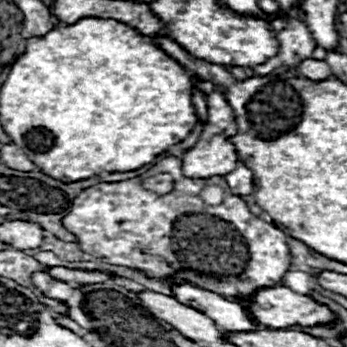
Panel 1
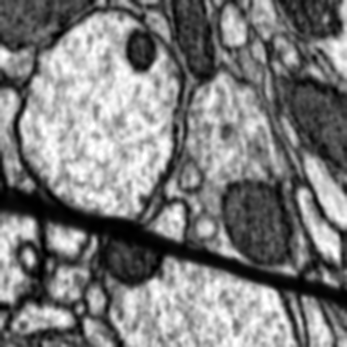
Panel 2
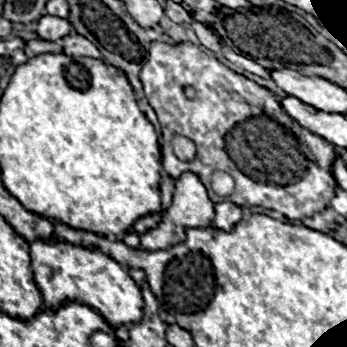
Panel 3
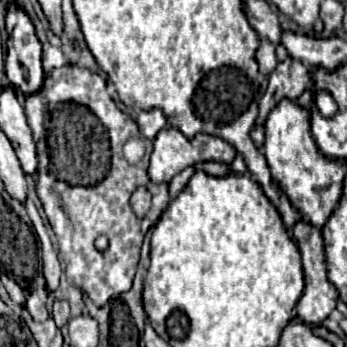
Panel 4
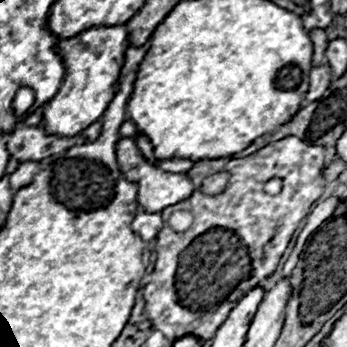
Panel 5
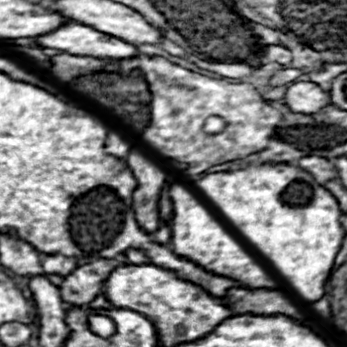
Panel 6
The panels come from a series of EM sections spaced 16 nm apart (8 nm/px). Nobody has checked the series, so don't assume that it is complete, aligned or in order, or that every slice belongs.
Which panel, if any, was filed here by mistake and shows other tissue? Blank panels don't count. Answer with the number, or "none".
none

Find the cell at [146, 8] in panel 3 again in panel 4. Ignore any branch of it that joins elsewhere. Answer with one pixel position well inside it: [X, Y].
[83, 331]

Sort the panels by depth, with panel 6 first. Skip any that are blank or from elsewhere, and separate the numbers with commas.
6, 5, 4, 3, 2, 1

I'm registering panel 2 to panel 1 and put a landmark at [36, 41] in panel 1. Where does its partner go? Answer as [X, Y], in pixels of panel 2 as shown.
[39, 61]

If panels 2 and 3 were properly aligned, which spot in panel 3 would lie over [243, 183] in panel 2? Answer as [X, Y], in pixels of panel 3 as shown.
[232, 127]

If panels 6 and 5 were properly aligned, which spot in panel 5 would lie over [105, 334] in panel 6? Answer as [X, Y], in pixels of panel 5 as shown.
[20, 92]

